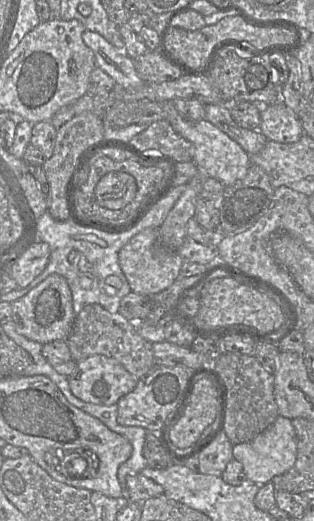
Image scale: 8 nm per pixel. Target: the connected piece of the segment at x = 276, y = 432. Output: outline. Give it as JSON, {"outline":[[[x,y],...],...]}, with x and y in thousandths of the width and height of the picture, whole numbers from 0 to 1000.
{"outline":[[[885,798],[838,829],[796,846],[742,854],[742,879],[774,893],[790,923],[825,931],[863,925],[869,916],[917,904],[946,881],[946,839],[930,806]]]}

